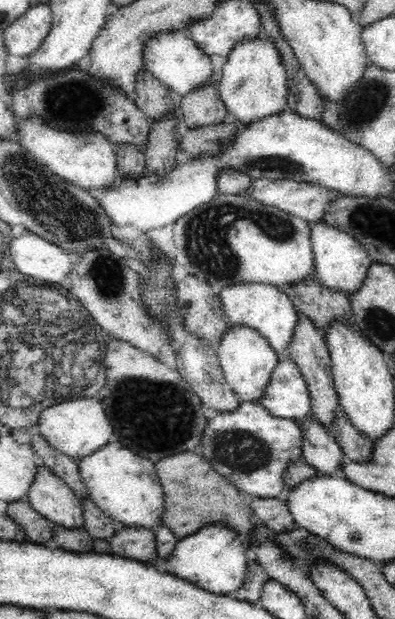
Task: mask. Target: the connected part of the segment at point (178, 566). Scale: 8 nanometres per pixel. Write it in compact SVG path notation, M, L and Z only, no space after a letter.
M207 524L196 533L177 541L171 558L159 557L154 567L162 573L171 573L189 581L207 593L232 596L245 582L250 557L247 545L241 536L237 536L237 532L223 524Z

